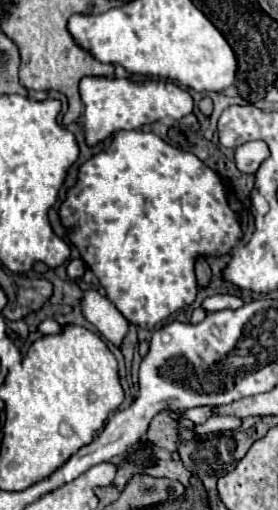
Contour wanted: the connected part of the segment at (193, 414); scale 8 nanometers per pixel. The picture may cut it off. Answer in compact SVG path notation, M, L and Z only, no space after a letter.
M196 407L196 409L186 409L186 411L174 411L174 413L196 423L196 425L200 425L214 415L214 407Z

